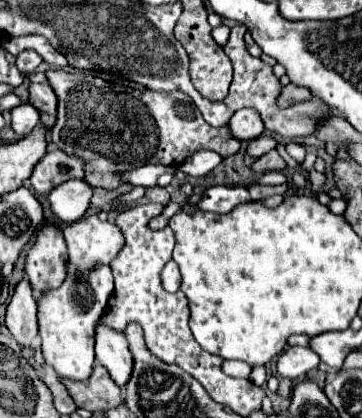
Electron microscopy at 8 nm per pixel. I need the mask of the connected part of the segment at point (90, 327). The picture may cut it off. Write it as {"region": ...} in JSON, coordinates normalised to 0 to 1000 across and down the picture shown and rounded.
{"region":[[[271,634],[243,653],[210,653],[193,644],[177,677],[160,691],[122,696],[105,715],[105,778],[116,806],[122,864],[149,878],[166,902],[238,911],[260,868],[260,801],[265,773],[287,749],[298,711],[315,696],[309,648],[298,634]]]}

